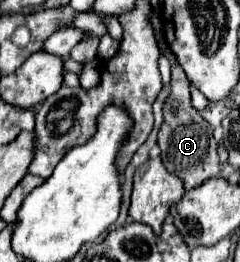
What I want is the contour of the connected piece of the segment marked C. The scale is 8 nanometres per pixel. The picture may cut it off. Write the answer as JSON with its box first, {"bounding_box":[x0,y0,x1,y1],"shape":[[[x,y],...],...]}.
{"bounding_box":[158,68,220,190],"shape":[[[172,68],[172,96],[180,104],[180,114],[166,114],[164,124],[158,134],[158,146],[162,150],[162,162],[168,172],[176,174],[184,180],[184,188],[192,190],[206,182],[208,178],[218,176],[220,160],[218,160],[218,146],[210,146],[212,128],[210,124],[192,108],[188,80],[182,68]]]}

